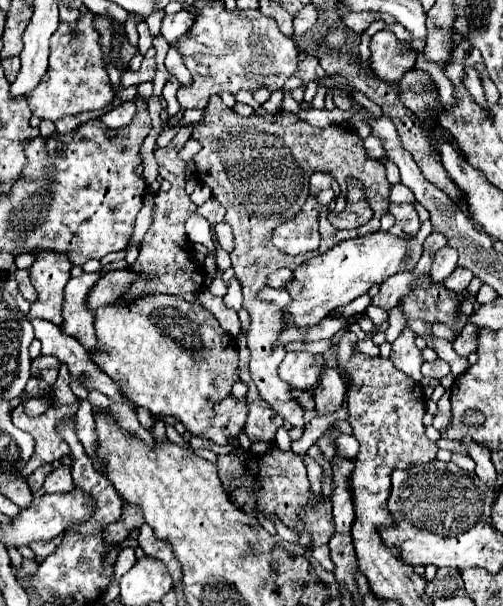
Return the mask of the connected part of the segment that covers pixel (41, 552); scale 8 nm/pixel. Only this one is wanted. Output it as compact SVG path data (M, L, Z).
M32 542L30 548L32 548L32 552L34 552L38 558L46 558L46 556L50 556L50 554L56 550L56 546L54 546L52 542Z

